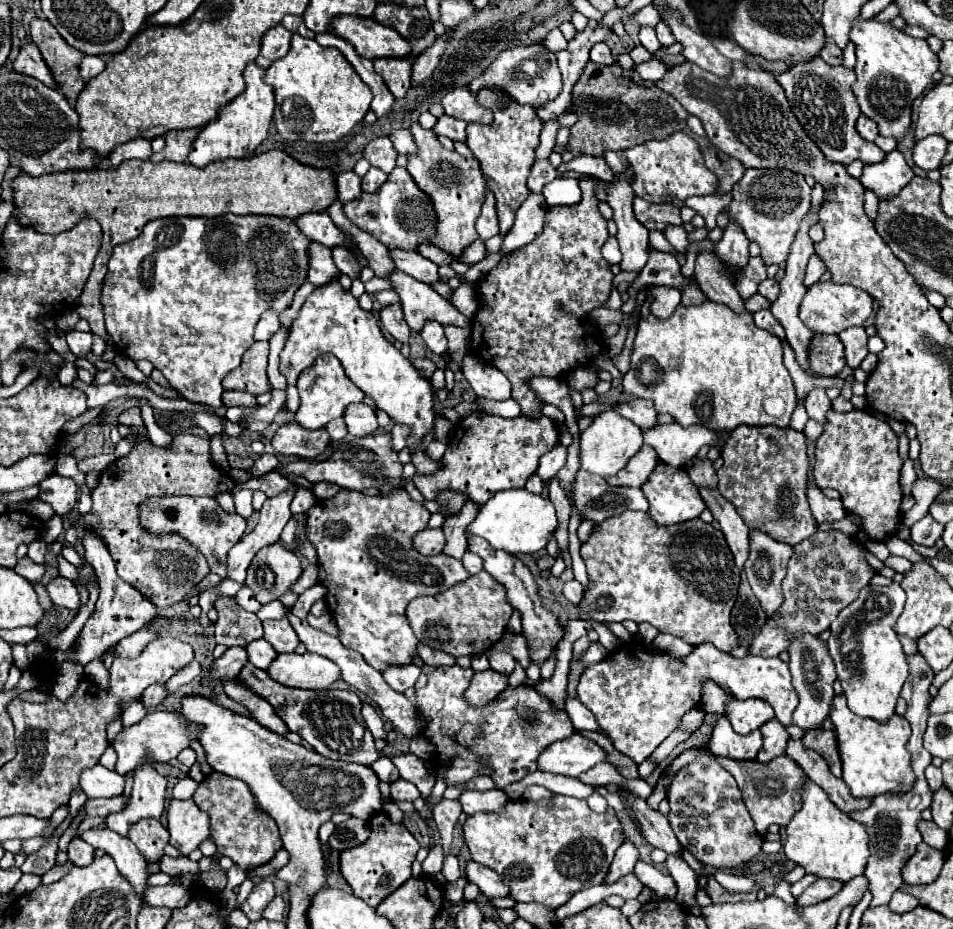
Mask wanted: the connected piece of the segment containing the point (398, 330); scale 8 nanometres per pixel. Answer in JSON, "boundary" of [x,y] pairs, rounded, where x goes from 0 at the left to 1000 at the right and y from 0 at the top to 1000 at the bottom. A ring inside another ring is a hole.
{"boundary":[[[416,327],[416,329],[405,329],[405,332],[401,332],[399,344],[401,344],[403,353],[405,353],[416,366],[420,366],[422,370],[428,370],[428,368],[430,368],[432,355],[430,355],[430,351],[426,349],[424,336],[422,336],[422,332],[420,332],[418,327]]]}

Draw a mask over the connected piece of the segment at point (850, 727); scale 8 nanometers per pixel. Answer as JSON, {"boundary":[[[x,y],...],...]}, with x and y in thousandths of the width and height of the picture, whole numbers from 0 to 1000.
{"boundary":[[[881,747],[875,749],[869,773],[875,779],[877,803],[884,816],[884,837],[896,857],[917,859],[928,853],[953,850],[957,846],[959,833],[955,831],[955,809],[951,807],[951,799],[955,794],[955,779],[949,771],[936,769],[930,777],[898,771],[890,762],[888,749]]]}

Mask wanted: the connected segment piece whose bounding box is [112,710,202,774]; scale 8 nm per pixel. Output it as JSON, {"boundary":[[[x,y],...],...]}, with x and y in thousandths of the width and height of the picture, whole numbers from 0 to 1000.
{"boundary":[[[162,764],[155,766],[145,779],[128,786],[122,797],[118,799],[122,812],[124,812],[124,822],[122,822],[122,831],[124,833],[132,833],[139,831],[141,825],[149,818],[149,814],[153,809],[159,809],[159,816],[164,820],[176,820],[180,816],[187,814],[189,807],[197,805],[201,794],[208,797],[212,790],[212,779],[206,779],[201,775],[197,775],[193,769],[187,766],[170,766],[170,764]]]}

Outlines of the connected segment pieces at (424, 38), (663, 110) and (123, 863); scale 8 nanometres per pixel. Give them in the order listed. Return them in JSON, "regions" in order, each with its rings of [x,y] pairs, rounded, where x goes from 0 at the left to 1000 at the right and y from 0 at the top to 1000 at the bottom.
{"regions":[[[[397,4],[392,11],[392,22],[413,30],[424,43],[430,45],[432,50],[432,56],[428,60],[430,67],[439,62],[447,52],[451,52],[458,43],[453,22],[445,6],[426,9],[420,4]]],[[[617,67],[600,95],[600,114],[607,131],[598,138],[598,151],[590,172],[596,174],[602,168],[615,164],[630,168],[636,161],[657,161],[680,151],[697,151],[707,142],[720,138],[722,121],[701,99],[695,99],[688,90],[672,84],[667,75],[655,75],[648,67],[642,71]]],[[[97,891],[90,898],[86,898],[86,904],[115,919],[128,943],[134,945],[136,952],[141,952],[145,962],[151,962],[155,945],[153,926],[149,924],[149,919],[145,919],[145,913],[139,909],[134,900],[128,900],[115,891]]]]}

